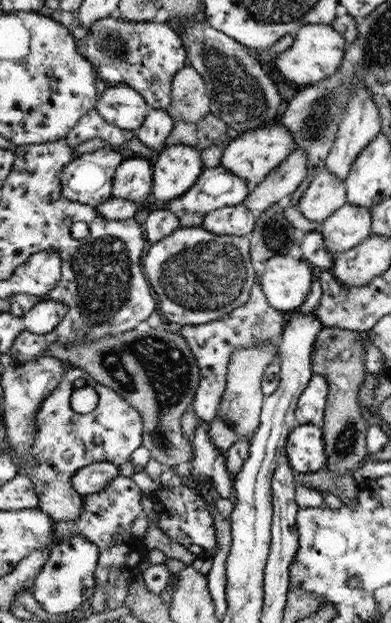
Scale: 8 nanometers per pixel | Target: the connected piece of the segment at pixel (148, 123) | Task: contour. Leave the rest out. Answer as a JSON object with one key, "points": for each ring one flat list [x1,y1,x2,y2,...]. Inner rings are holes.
{"points":[[149,108,147,120,135,131,135,138,152,151,147,159,153,160,165,152,168,148,166,138,171,134,174,124,168,111]]}

